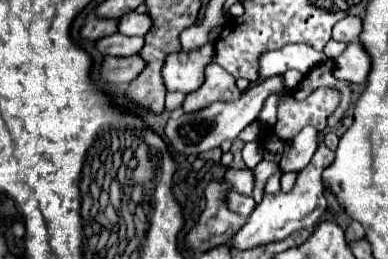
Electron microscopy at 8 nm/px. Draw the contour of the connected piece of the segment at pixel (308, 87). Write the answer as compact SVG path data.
M331 61L319 65L311 73L307 73L307 77L303 77L303 81L295 87L293 97L299 101L305 100L315 89L321 86L339 89L339 93L341 93L339 109L335 109L335 113L327 119L327 126L331 128L341 122L341 117L347 111L349 101L351 101L351 85L347 85L347 81L339 81L333 77L333 63Z

